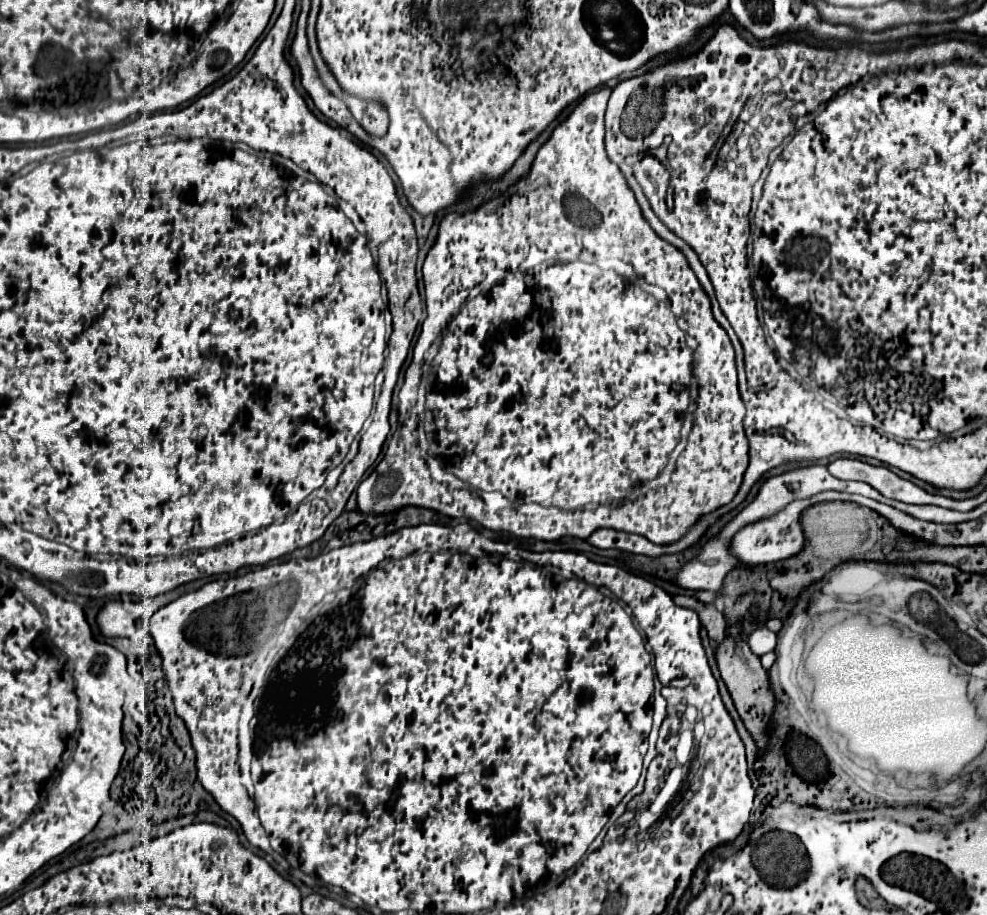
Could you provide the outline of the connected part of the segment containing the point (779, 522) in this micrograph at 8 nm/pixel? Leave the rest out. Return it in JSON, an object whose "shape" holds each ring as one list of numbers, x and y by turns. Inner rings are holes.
{"shape":[[812,497,794,499,792,503,788,503,782,511,774,513,772,517,748,523,746,527,742,527,732,537,732,541,730,541,730,553,738,561,750,563,750,565,756,565,756,563,774,563,774,561,780,561,780,559,786,559,790,555,798,553,802,549,802,545,804,545,804,535,802,535,802,527,798,523,798,517,800,517,800,511,804,511,810,505,814,505]]}

